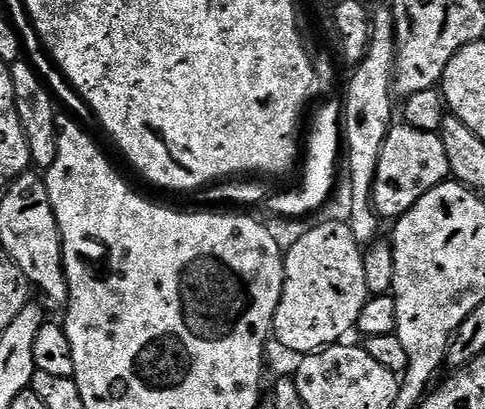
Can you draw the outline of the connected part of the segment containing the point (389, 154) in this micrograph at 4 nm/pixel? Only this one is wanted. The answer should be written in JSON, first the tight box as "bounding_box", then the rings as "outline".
{"bounding_box":[374,122,451,222],"outline":[[[402,122],[396,123],[385,138],[385,146],[381,150],[381,162],[377,162],[377,174],[375,175],[374,201],[380,217],[389,218],[394,222],[400,216],[406,214],[410,208],[429,190],[433,190],[444,180],[451,176],[449,166],[449,154],[445,154],[445,142],[441,142],[438,132],[422,132],[413,130],[413,126]]]}

